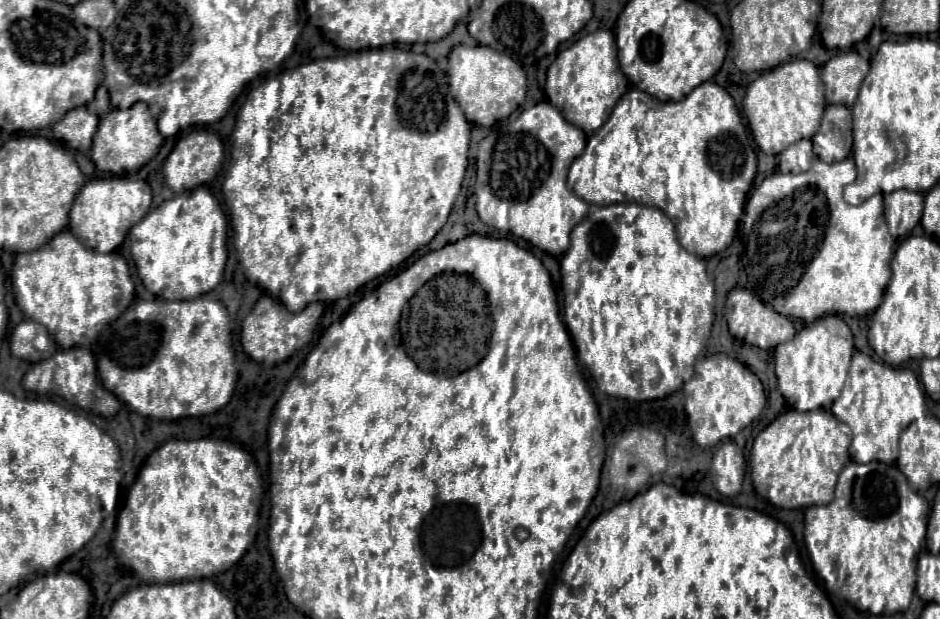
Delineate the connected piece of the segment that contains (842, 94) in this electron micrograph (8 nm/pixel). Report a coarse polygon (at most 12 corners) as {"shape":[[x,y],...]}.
{"shape":[[858,52],[822,68],[826,102],[852,106],[868,60]]}

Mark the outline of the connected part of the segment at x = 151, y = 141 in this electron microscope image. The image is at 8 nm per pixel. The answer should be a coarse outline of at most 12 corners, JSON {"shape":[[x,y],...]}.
{"shape":[[144,102],[100,120],[98,170],[136,172],[164,138]]}

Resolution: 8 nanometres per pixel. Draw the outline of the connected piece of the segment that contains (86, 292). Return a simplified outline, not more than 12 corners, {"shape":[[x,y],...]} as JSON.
{"shape":[[58,232],[18,254],[14,300],[60,348],[135,299],[122,256]]}

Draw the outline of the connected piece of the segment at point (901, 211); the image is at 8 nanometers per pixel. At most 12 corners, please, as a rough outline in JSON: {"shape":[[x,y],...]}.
{"shape":[[910,190],[884,196],[894,238],[904,238],[922,218],[924,196]]}

